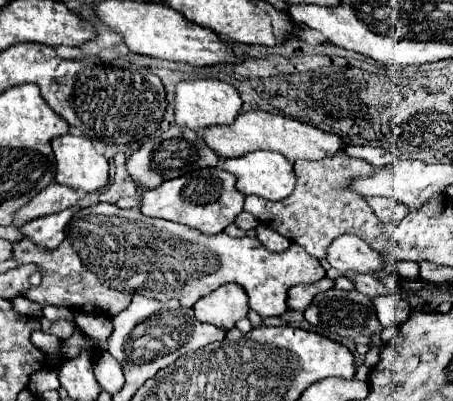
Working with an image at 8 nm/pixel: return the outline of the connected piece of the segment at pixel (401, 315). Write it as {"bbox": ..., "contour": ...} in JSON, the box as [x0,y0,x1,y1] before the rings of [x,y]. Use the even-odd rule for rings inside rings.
{"bbox":[371,295,411,329],"contour":[[[377,295],[371,301],[373,301],[373,307],[377,311],[377,319],[383,329],[401,327],[411,313],[409,303],[401,297],[395,297],[395,295]]]}

